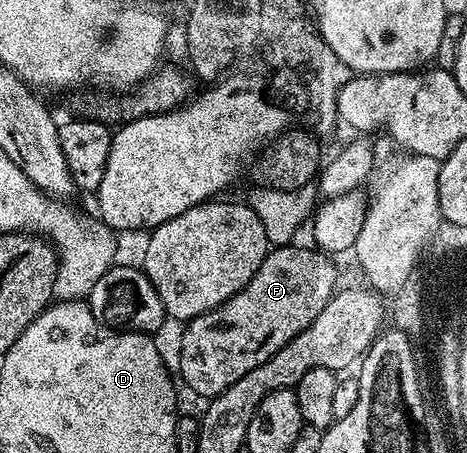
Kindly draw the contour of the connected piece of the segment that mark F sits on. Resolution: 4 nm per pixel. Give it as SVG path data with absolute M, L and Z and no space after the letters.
M298 243L280 245L271 248L266 254L264 263L252 275L252 279L232 299L228 299L220 307L208 311L204 315L194 317L185 322L182 333L182 346L178 349L178 369L182 372L182 381L194 393L199 393L203 399L214 397L224 392L236 379L248 375L260 363L264 363L280 347L284 347L304 327L308 327L324 311L336 292L338 269L331 258L317 248L301 249Z

